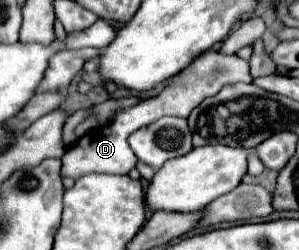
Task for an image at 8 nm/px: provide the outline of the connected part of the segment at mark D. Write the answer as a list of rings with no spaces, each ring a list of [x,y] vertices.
[[[215,48],[209,50],[209,52],[203,52],[183,72],[173,76],[173,82],[167,88],[163,88],[161,94],[157,94],[153,98],[145,98],[137,106],[119,110],[113,122],[91,130],[91,134],[81,136],[73,146],[69,146],[67,152],[61,158],[61,162],[63,162],[61,176],[77,180],[79,176],[89,174],[89,172],[129,174],[129,170],[137,162],[137,156],[131,152],[131,146],[127,144],[127,138],[137,128],[147,126],[147,124],[151,124],[151,122],[155,122],[155,120],[159,120],[163,116],[187,118],[197,104],[201,104],[209,96],[215,96],[225,84],[235,84],[235,82],[251,82],[249,62],[247,60],[241,60],[235,54],[233,56],[225,56],[225,54],[217,52]]]

